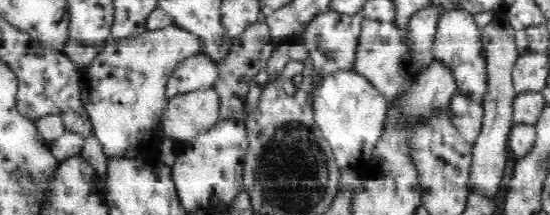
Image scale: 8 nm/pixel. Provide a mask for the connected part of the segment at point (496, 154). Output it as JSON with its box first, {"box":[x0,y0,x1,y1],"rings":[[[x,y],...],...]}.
{"box":[470,19,520,197],"rings":[[[493,19],[482,29],[482,42],[488,72],[488,95],[483,100],[484,119],[480,135],[472,144],[470,190],[495,197],[507,166],[508,136],[513,128],[513,100],[518,96],[512,83],[512,68],[520,56],[515,41],[516,29],[509,20]]]}

